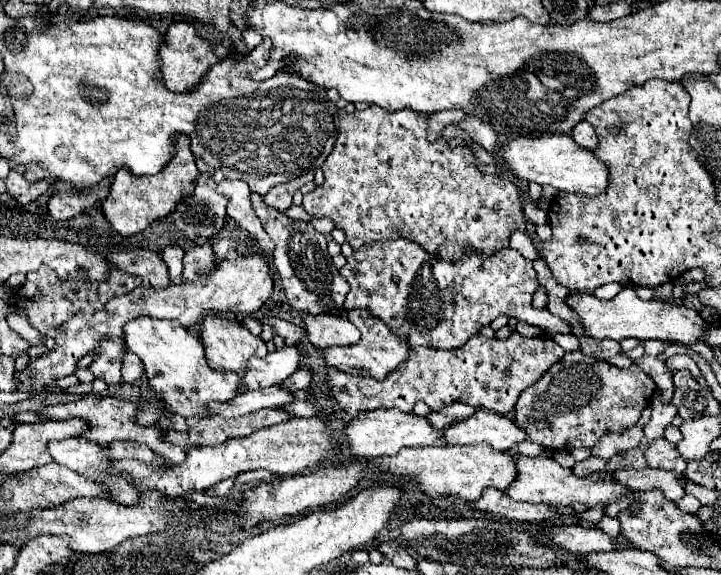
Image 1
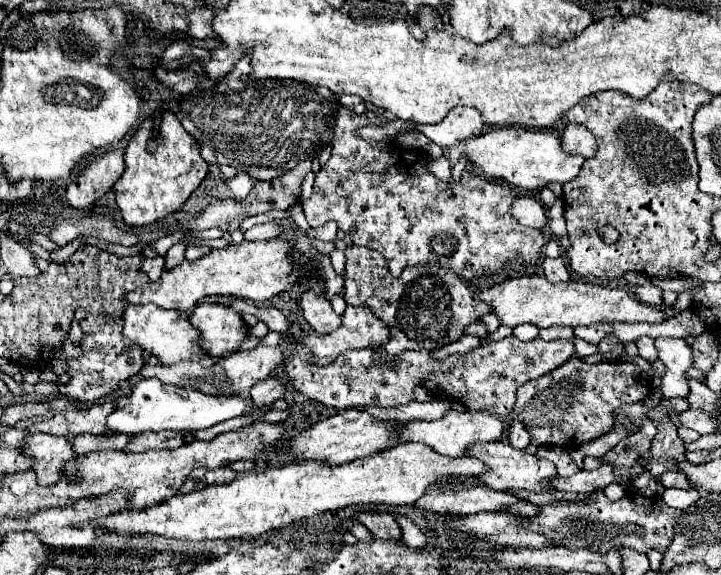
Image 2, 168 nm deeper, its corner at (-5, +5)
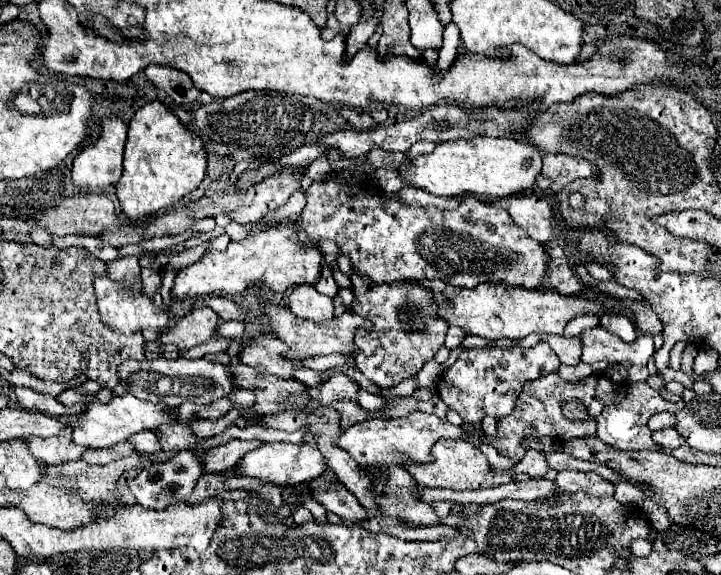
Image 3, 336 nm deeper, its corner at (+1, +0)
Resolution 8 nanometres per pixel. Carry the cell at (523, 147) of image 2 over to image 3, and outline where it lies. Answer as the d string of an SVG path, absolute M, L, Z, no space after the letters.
M474 137L444 141L438 143L428 155L414 161L406 159L400 167L400 177L412 187L422 187L432 195L458 197L462 193L472 193L488 199L502 199L532 189L536 185L536 177L540 175L540 165L542 153L532 143L522 143L508 137Z

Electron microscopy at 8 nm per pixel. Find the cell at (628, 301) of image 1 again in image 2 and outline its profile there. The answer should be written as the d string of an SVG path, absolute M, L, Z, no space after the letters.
M520 276L508 278L500 284L490 286L488 290L478 290L476 296L486 302L492 312L500 318L502 326L518 326L518 324L534 324L538 328L550 328L554 324L564 326L590 326L598 322L662 322L662 308L654 308L638 302L624 290L594 286L586 282L562 282L552 284L544 276Z

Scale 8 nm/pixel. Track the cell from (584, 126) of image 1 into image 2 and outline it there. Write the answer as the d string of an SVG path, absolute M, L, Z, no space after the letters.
M568 124L566 130L562 132L560 140L562 140L562 150L566 154L576 154L582 158L596 156L596 140L584 126Z

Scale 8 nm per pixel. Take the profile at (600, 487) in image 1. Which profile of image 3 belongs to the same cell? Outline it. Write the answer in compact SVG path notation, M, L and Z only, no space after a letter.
M438 441L432 447L432 455L434 455L434 463L416 465L416 469L408 469L412 473L412 477L424 487L480 489L480 487L492 487L492 485L502 485L502 483L514 481L514 475L494 469L488 463L486 455L470 441Z

